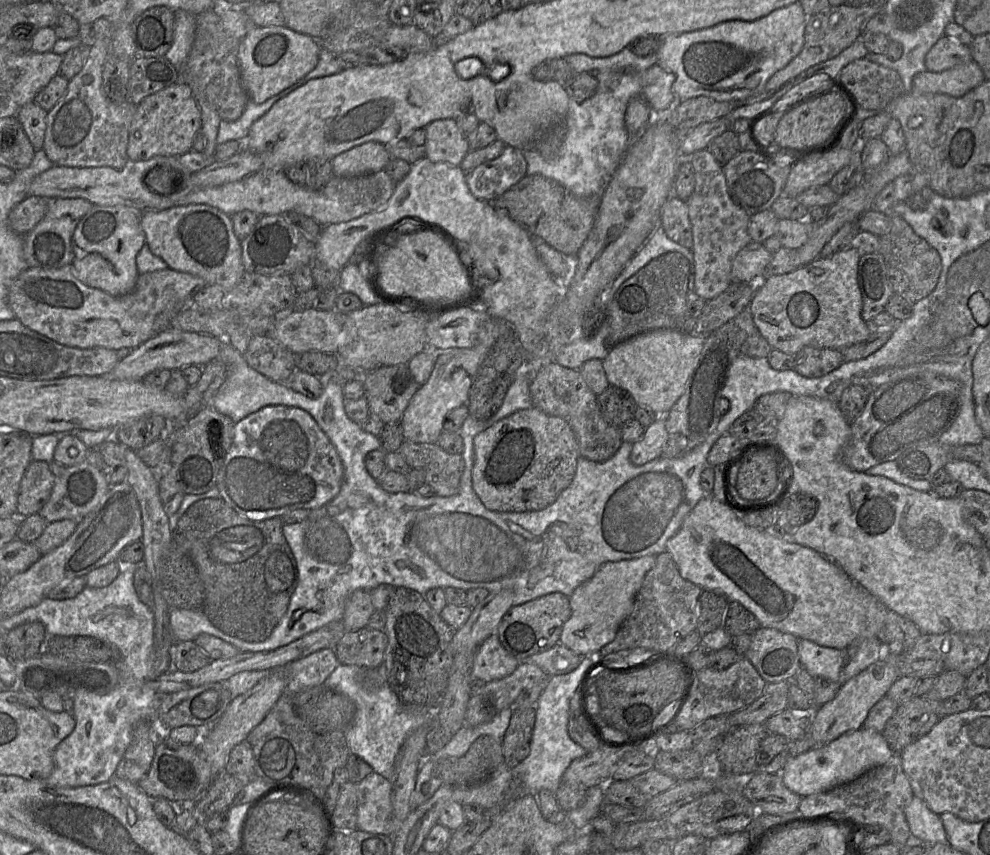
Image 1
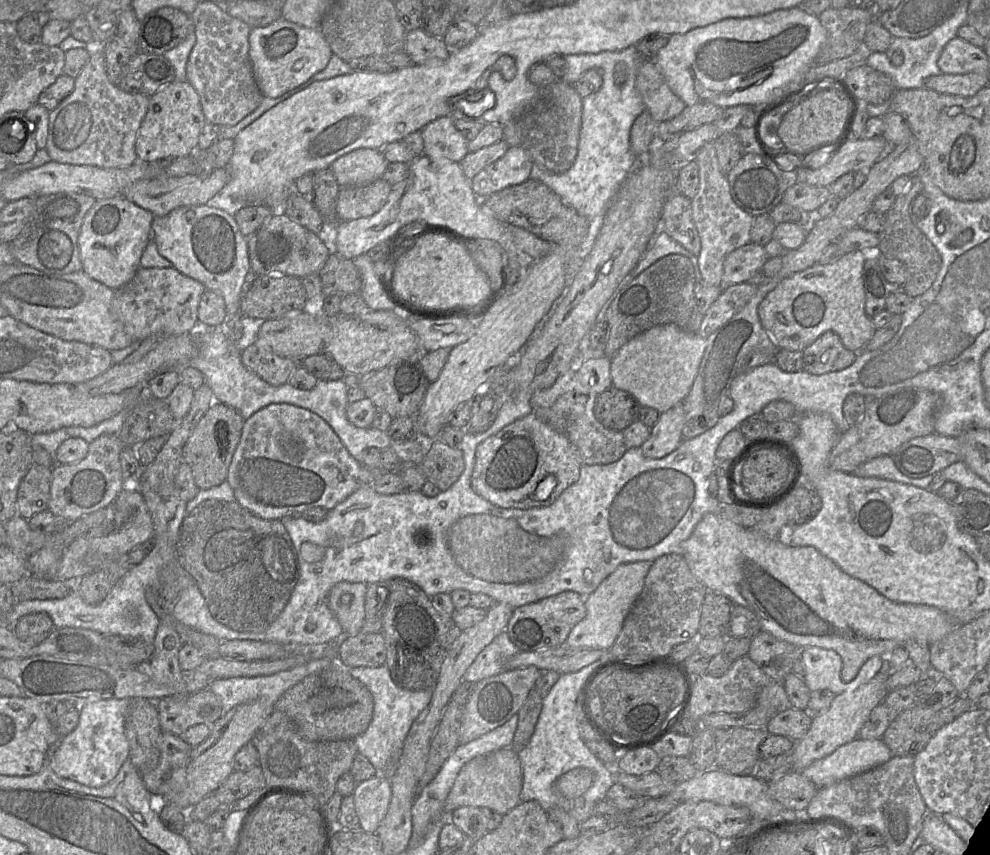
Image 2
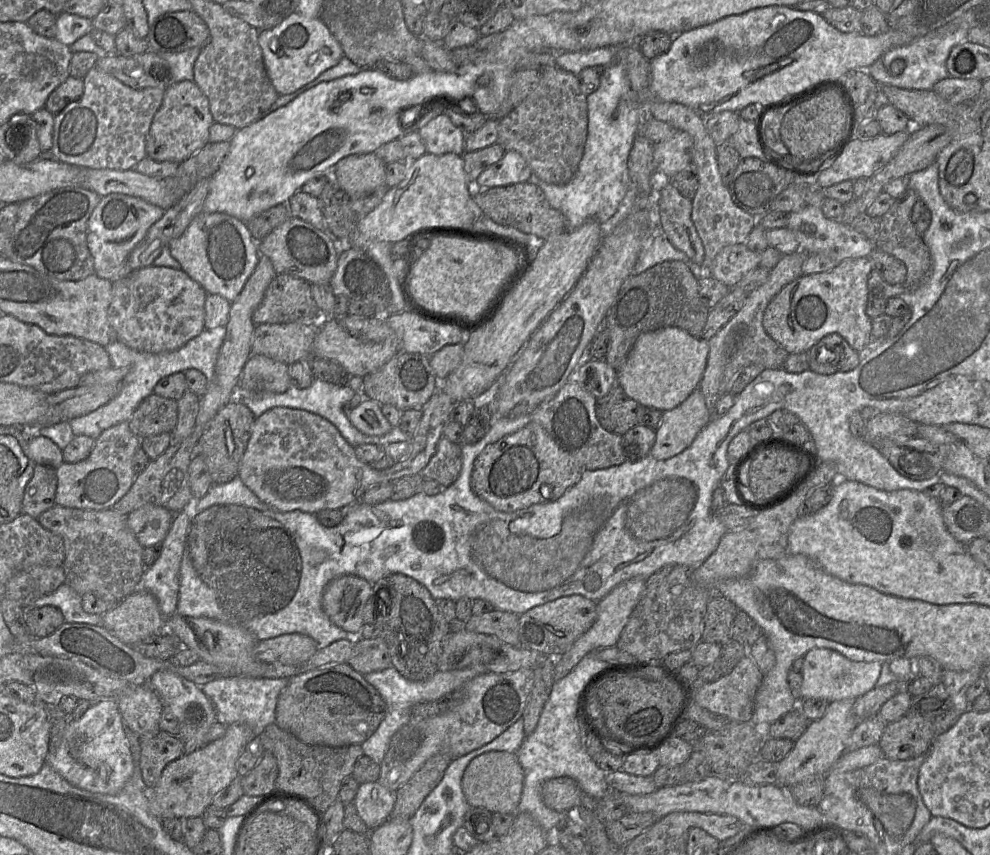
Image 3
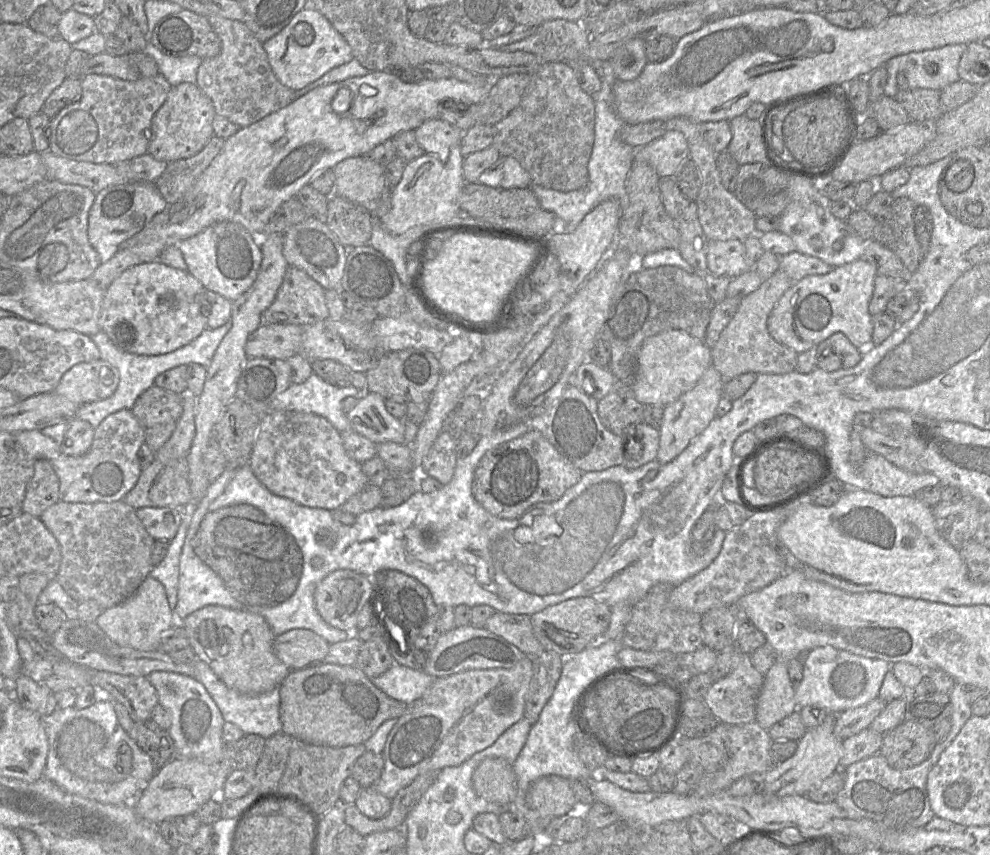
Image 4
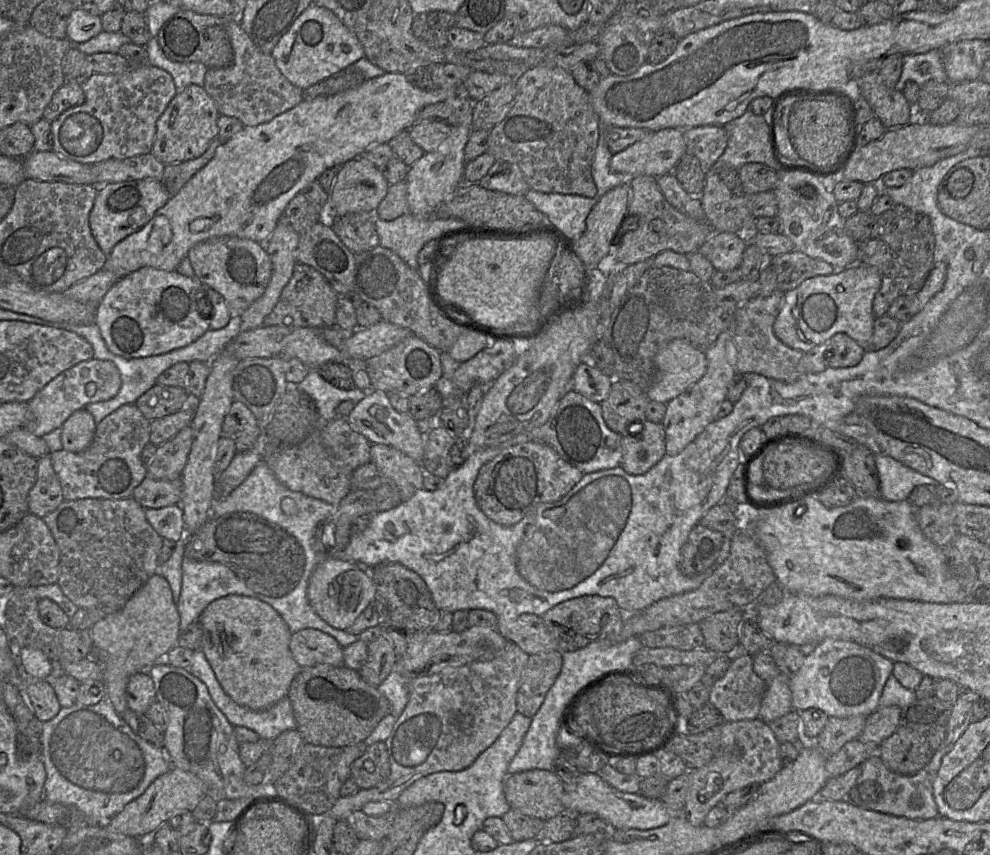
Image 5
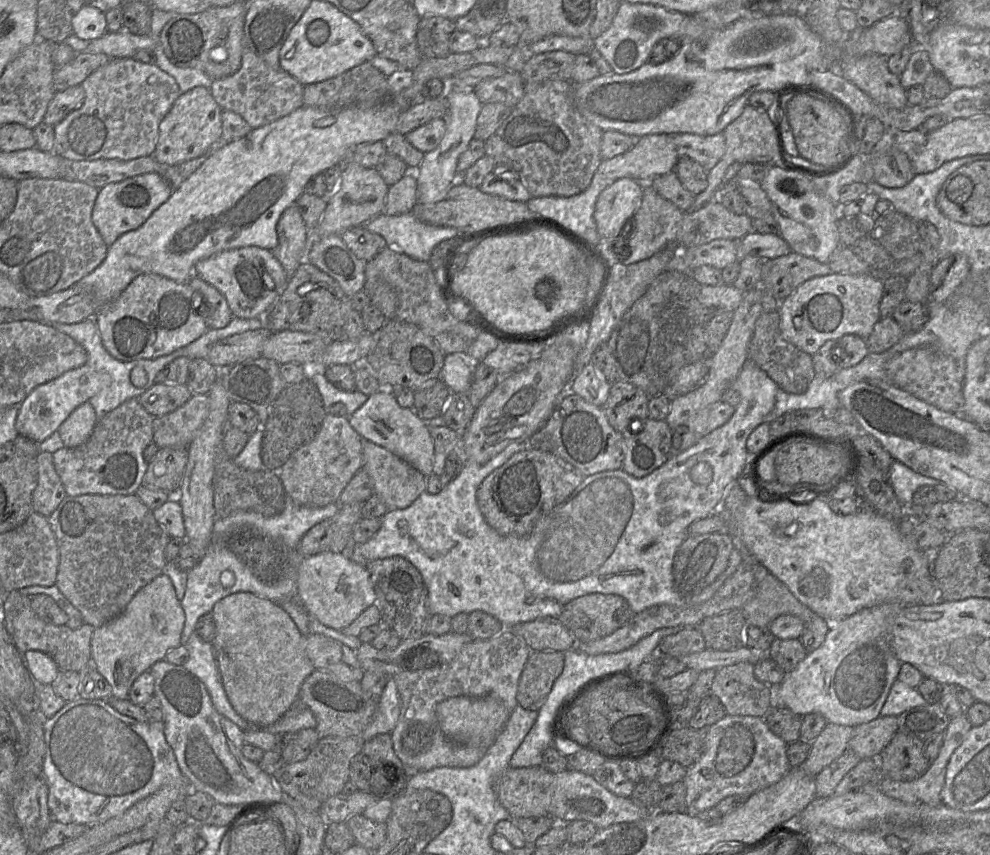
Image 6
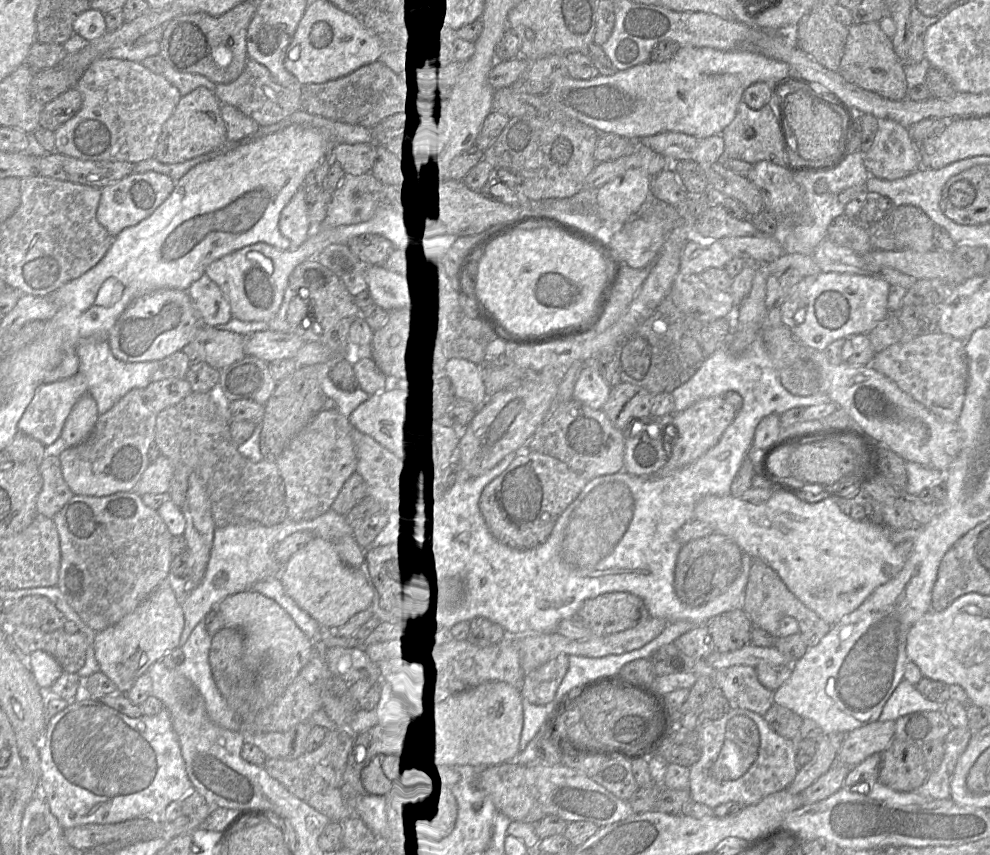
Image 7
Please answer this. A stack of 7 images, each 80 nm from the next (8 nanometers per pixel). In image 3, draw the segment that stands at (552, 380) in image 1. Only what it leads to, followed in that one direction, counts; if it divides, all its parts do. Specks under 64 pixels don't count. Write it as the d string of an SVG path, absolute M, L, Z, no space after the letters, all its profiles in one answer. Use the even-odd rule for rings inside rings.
M568 381L553 397L537 406L531 422L542 426L561 450L573 457L583 469L597 470L626 461L623 437L605 430L596 417L597 399L576 382Z

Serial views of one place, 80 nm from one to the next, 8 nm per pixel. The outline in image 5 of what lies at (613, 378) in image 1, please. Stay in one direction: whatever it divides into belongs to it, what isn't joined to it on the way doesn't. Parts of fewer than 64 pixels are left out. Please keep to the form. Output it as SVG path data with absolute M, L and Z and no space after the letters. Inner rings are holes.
M674 339L658 351L655 366L654 381L645 394L649 401L667 404L703 377L706 353L684 339Z

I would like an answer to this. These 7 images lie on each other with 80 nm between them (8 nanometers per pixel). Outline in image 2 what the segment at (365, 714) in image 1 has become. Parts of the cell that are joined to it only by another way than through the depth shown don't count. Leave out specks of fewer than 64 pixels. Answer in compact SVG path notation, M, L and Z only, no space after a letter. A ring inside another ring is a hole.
M386 665L380 667L354 667L349 672L352 677L359 680L370 691L374 701L374 711L371 723L367 730L353 739L359 754L365 756L375 767L378 775L384 775L389 780L394 774L400 757L403 742L412 724L419 714L430 704L433 688L422 691L410 691L400 688L391 678L391 673Z

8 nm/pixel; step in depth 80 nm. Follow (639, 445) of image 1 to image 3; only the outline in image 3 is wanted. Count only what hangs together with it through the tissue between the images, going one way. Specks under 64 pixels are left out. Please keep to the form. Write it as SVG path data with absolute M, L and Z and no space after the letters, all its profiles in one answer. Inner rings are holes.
M697 388L681 404L663 412L650 455L657 460L676 456L692 444L711 419L712 412Z

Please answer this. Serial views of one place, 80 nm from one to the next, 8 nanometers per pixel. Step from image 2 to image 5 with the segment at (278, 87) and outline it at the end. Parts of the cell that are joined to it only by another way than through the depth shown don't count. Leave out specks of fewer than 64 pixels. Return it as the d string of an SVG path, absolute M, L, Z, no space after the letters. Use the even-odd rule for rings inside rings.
M311 4L293 22L271 53L279 71L296 87L307 89L365 57L363 47L329 9Z

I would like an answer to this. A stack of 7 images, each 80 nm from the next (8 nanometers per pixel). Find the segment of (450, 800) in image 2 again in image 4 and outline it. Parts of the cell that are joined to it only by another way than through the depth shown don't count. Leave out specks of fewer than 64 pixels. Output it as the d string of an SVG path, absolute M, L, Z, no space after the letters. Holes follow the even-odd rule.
M485 758L473 772L472 788L490 802L510 805L516 796L516 775L513 765L503 758Z

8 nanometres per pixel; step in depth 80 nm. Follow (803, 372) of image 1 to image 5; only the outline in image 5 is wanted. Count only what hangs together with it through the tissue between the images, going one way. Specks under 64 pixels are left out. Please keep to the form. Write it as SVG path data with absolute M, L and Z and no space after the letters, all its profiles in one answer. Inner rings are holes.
M837 333L829 340L829 349L825 352L826 363L830 368L856 366L866 349L847 334Z

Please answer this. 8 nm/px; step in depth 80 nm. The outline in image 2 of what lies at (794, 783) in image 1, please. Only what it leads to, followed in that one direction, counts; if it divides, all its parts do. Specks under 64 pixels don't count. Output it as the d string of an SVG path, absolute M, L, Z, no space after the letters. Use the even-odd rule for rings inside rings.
M856 738L814 761L801 774L818 789L884 764L892 756L882 739Z

